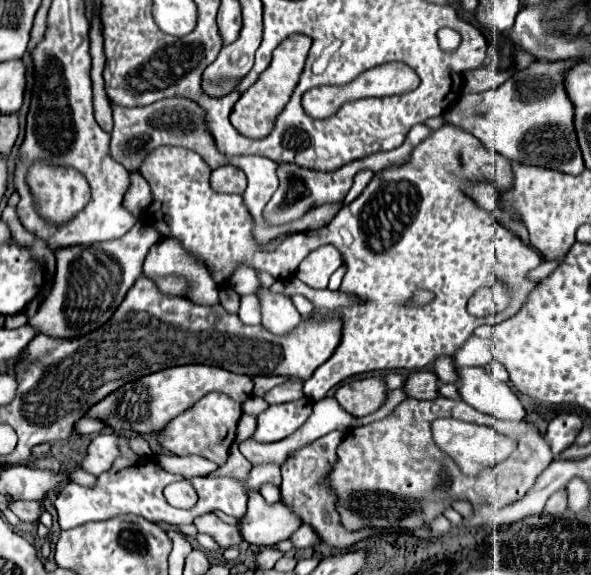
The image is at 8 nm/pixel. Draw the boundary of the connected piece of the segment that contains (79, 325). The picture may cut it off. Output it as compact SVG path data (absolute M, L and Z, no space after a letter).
M139 222L117 240L57 250L57 272L51 292L41 302L37 314L29 318L29 324L37 332L55 338L77 338L103 326L123 302L127 290L133 286L137 276L141 276L143 260L155 242L157 232L149 228L149 224Z

